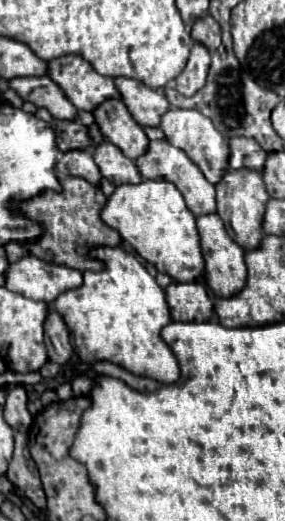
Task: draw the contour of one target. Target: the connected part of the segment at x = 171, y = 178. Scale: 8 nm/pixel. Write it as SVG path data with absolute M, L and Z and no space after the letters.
M165 139L149 141L147 151L139 159L135 159L135 165L137 165L143 179L165 179L165 181L173 183L181 191L181 195L187 203L187 209L195 217L215 213L215 187L203 177L201 169L181 149L169 145Z

